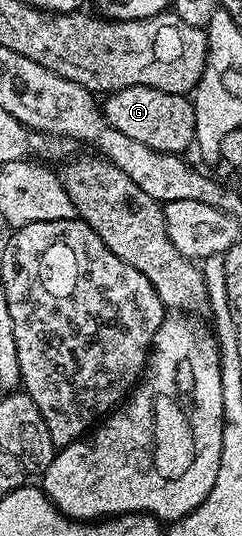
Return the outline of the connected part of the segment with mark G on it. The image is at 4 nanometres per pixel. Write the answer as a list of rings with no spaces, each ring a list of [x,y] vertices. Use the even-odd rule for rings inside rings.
[[[135,85],[106,94],[103,99],[103,114],[111,126],[119,129],[119,133],[156,151],[185,153],[189,146],[194,146],[195,113],[192,102],[185,95],[173,95],[162,89]]]

